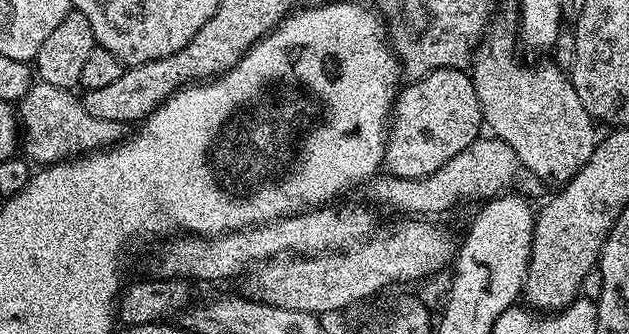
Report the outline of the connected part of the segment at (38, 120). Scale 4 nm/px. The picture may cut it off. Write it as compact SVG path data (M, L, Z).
M37 81L19 100L19 126L23 136L24 158L37 165L59 163L70 157L88 155L90 151L108 149L126 138L126 124L91 117L84 102L78 96L76 99L73 94L70 89L59 89L59 85Z

